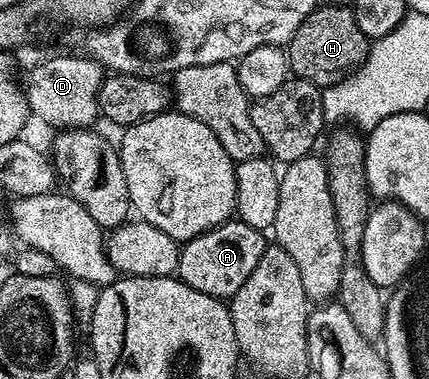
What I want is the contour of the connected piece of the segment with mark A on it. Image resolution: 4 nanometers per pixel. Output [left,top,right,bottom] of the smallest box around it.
[177,220,269,300]

